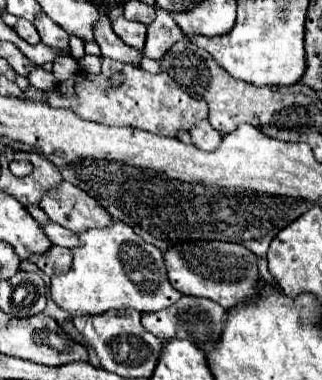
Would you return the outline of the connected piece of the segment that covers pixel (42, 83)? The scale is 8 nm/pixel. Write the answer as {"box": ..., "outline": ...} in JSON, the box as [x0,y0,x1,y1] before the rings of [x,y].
{"box":[28,66,58,92],"outline":[[[38,66],[34,72],[30,72],[28,80],[30,80],[30,84],[32,84],[34,88],[38,88],[38,90],[42,90],[42,92],[54,90],[54,86],[58,86],[58,80],[56,80],[50,72],[44,72],[40,66]]]}

